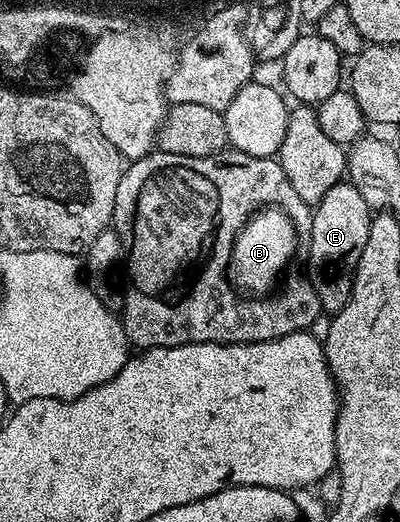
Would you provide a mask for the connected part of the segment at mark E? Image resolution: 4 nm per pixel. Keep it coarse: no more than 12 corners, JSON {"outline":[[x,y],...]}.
{"outline":[[352,182],[312,209],[307,275],[339,311],[373,216]]}

